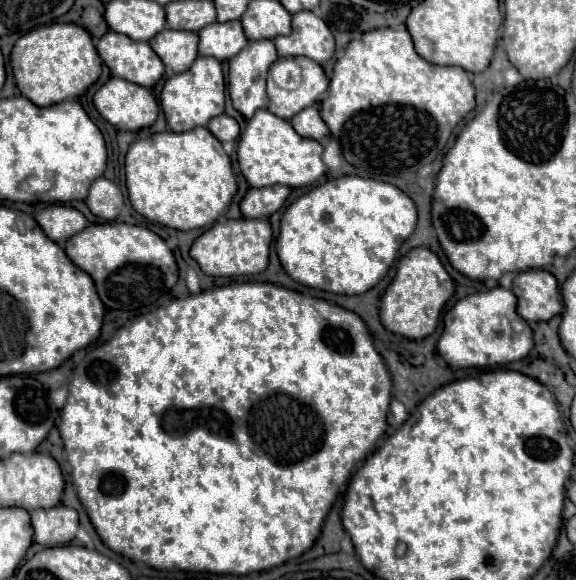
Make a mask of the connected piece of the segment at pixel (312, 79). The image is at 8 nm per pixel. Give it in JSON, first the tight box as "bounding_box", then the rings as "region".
{"bounding_box":[268,56,328,120],"region":[[[298,56],[296,62],[302,68],[302,84],[296,90],[280,88],[268,76],[268,98],[270,98],[268,110],[284,120],[290,120],[300,110],[316,104],[328,88],[328,78],[318,62],[304,56]]]}

